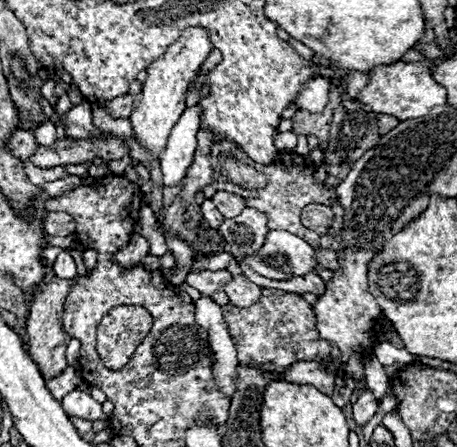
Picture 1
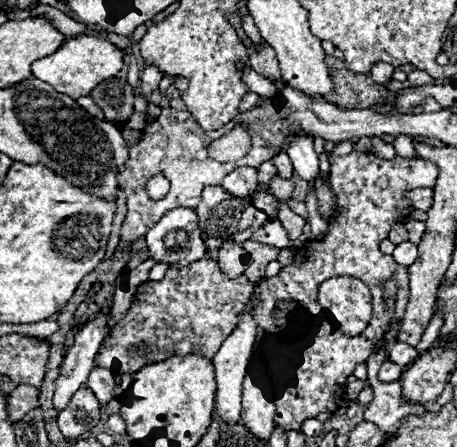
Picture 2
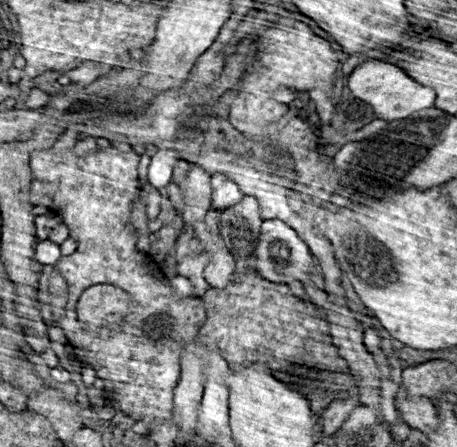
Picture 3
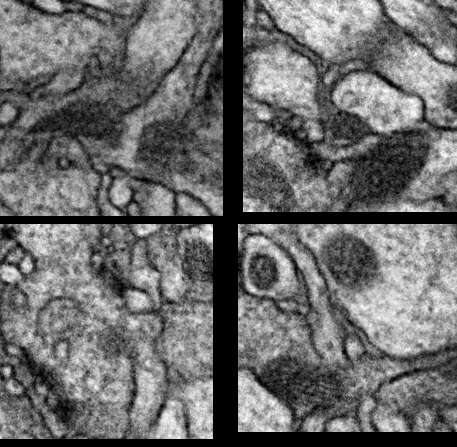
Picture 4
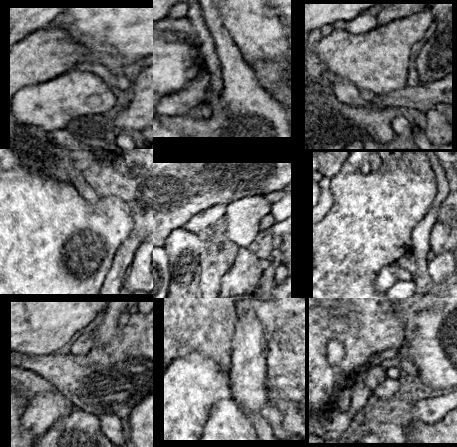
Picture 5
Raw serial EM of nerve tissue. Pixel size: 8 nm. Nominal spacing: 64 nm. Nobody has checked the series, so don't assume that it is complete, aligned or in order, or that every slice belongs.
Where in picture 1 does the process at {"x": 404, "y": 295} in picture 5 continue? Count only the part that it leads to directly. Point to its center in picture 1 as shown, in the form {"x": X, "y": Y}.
{"x": 64, "y": 267}

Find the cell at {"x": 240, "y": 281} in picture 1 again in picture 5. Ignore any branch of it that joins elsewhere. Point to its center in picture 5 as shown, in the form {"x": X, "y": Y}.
{"x": 220, "y": 254}

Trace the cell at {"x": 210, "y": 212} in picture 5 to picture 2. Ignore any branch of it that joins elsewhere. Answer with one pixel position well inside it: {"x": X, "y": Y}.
{"x": 241, "y": 182}

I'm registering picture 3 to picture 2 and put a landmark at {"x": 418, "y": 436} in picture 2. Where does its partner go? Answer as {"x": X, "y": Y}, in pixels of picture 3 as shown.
{"x": 28, "y": 441}

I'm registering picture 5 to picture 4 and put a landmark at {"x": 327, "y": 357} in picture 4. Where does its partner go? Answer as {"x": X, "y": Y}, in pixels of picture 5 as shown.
{"x": 104, "y": 356}

